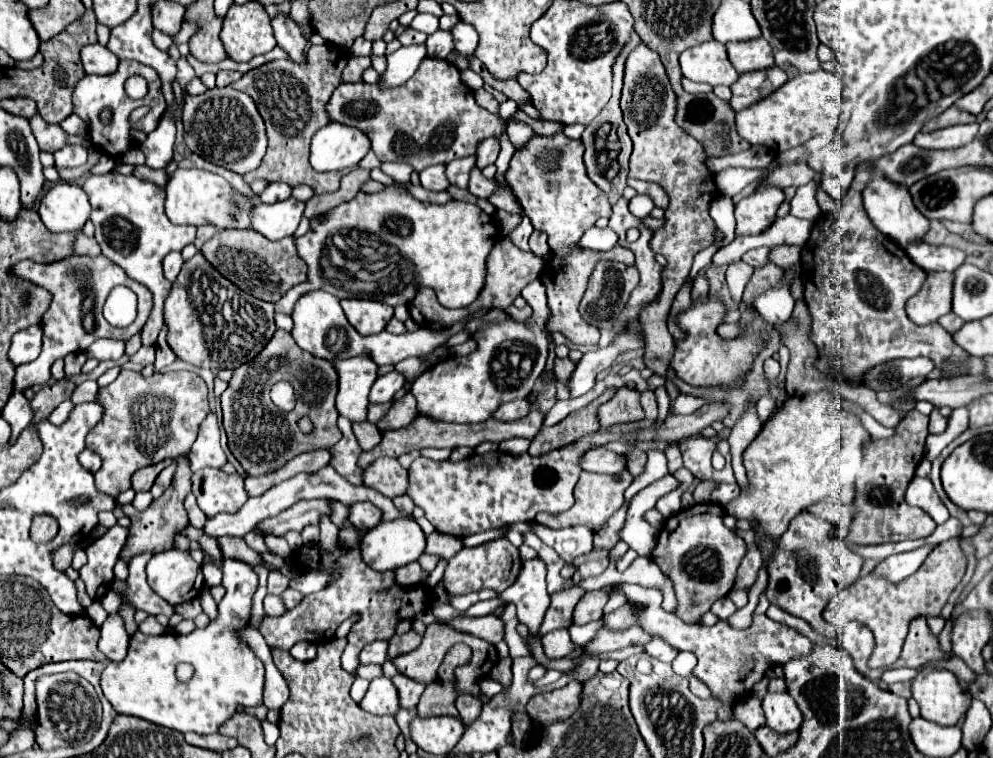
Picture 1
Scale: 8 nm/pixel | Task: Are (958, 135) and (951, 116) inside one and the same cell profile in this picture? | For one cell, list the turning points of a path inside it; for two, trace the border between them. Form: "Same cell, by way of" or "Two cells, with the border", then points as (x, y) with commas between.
Two cells, with the border (922, 131), (929, 133), (935, 130), (940, 130), (951, 126), (972, 124), (976, 121)

